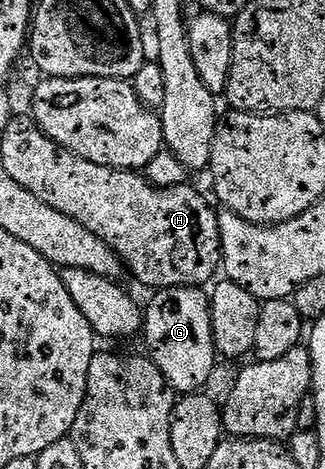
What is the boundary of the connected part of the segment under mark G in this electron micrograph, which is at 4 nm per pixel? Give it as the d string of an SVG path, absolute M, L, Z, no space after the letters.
M171 286L153 295L142 310L147 353L177 395L195 395L205 389L210 374L218 369L209 295L199 286Z

